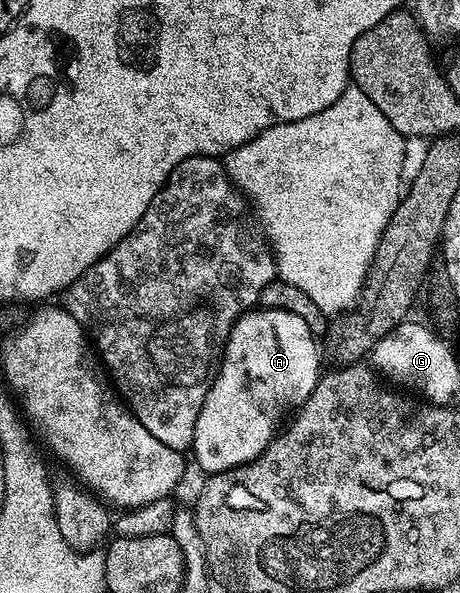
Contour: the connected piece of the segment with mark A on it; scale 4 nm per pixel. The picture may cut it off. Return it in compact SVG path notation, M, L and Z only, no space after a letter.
M256 306L235 319L227 344L223 347L215 379L205 394L201 414L197 414L197 430L191 443L203 474L224 472L248 464L267 449L277 435L275 424L282 425L283 415L302 406L317 386L321 375L321 348L315 344L318 344L317 337L311 333L309 326L305 326L304 320L297 318L297 314L289 314L289 310Z

